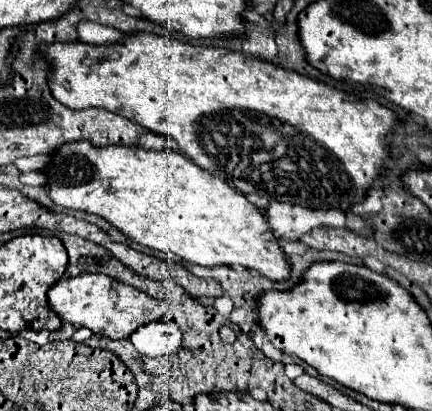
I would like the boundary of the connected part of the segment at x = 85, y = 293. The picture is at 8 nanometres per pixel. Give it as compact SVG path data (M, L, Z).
M84 273L70 279L60 279L48 291L48 303L64 323L88 327L94 335L104 335L108 339L128 339L140 325L158 321L164 315L164 307L156 299L108 275Z

